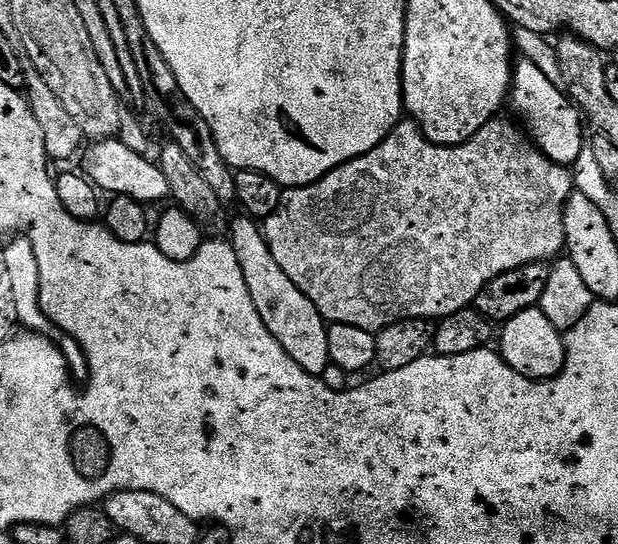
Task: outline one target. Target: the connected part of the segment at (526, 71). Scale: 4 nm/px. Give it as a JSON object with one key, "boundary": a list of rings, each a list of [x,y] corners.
{"boundary":[[[519,59],[514,62],[509,105],[510,108],[515,108],[528,138],[534,141],[535,146],[550,161],[571,167],[582,153],[584,156],[585,122],[579,110],[575,108],[566,92],[552,78],[541,75],[541,71],[537,71],[537,67],[533,67],[531,61]]]}

